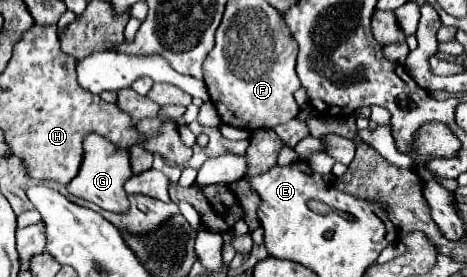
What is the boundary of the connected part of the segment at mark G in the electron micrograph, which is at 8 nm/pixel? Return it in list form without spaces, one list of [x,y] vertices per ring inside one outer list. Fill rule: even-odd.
[[[90,133],[84,141],[84,159],[82,169],[78,171],[78,177],[68,183],[68,191],[76,197],[88,199],[102,209],[122,213],[128,209],[128,199],[124,191],[124,183],[132,177],[130,167],[130,149],[116,149],[116,145],[110,145],[106,137],[98,137],[96,133]]]

